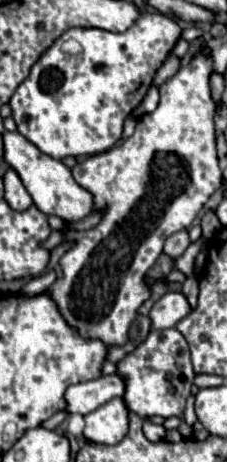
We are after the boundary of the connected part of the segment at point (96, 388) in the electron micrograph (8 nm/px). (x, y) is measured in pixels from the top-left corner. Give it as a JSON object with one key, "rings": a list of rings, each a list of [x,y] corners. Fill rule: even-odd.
{"rings":[[[105,375],[93,381],[85,381],[85,383],[77,383],[71,385],[65,391],[65,411],[67,413],[79,413],[79,415],[87,415],[91,411],[95,411],[99,405],[121,397],[121,381],[117,381],[117,377],[113,375]]]}

